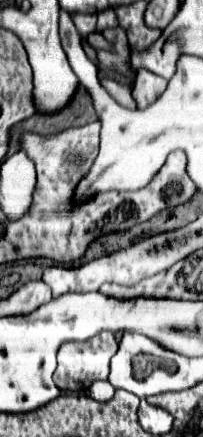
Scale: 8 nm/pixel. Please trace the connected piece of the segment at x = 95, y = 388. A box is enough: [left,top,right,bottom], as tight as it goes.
[88,380,114,402]

